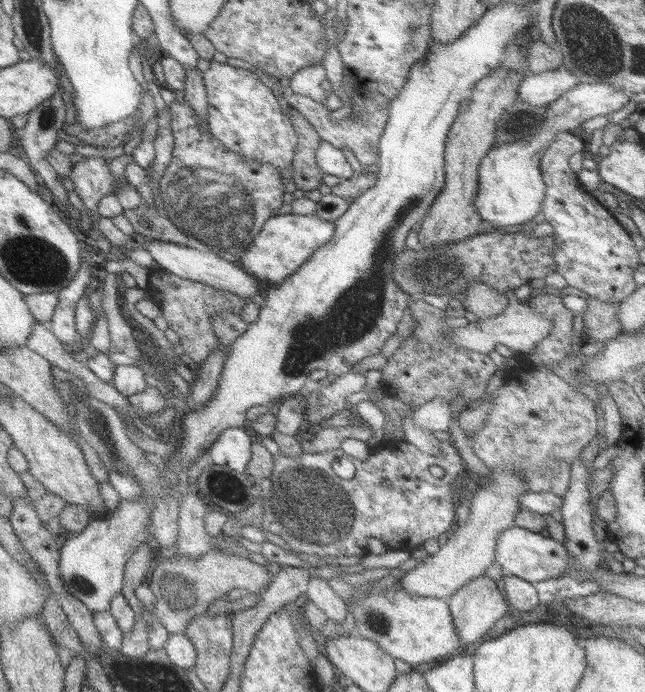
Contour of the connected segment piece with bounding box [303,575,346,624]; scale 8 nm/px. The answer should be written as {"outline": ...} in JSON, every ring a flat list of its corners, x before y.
{"outline":[[319,575,315,578,309,578,307,591,305,591,303,596,323,612,327,620,344,624,343,620,346,614,345,601,340,600]]}

